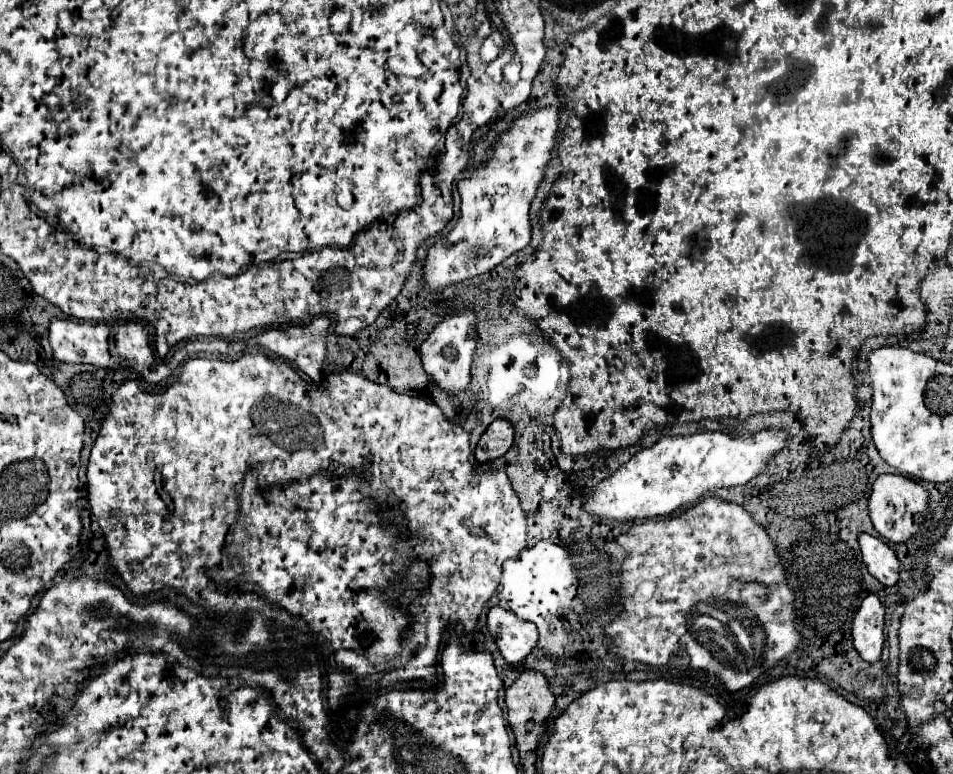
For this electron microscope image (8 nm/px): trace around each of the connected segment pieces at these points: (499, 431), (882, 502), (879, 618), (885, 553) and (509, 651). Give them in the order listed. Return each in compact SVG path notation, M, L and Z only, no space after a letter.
M495 419L481 435L473 455L477 463L491 463L503 457L513 445L513 427L505 419Z
M879 475L877 481L873 483L873 489L871 489L871 495L867 501L869 503L869 517L871 517L875 531L891 543L907 541L911 535L915 535L919 531L919 523L913 517L927 509L927 497L929 497L929 493L909 477Z
M867 595L855 613L851 627L853 645L867 663L875 663L881 657L883 625L885 625L883 617L885 617L885 609L879 603L877 595Z
M859 533L857 543L863 555L867 571L883 585L895 585L899 579L899 561L893 549L879 537Z
M491 607L487 627L507 663L521 663L537 643L537 627L503 607Z

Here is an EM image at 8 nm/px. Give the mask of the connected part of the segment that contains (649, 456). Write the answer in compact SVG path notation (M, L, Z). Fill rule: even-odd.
M765 429L753 437L729 437L719 431L661 437L653 447L641 449L627 465L605 479L595 495L583 505L589 513L605 519L635 521L655 515L669 515L681 505L697 501L711 489L745 485L759 475L771 457L785 447L785 433L779 429Z

